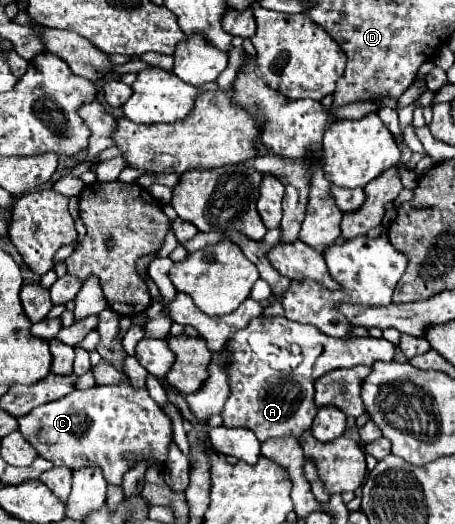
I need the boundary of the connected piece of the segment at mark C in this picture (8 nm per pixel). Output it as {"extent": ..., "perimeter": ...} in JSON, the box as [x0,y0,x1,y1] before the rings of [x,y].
{"extent":[17,379,173,485],"perimeter":[[[129,379],[117,385],[97,385],[85,391],[73,391],[67,397],[59,401],[51,401],[45,405],[39,405],[31,413],[17,419],[19,421],[19,433],[37,449],[39,455],[43,455],[53,465],[61,465],[71,469],[73,473],[81,467],[97,465],[103,471],[103,477],[109,485],[123,483],[123,475],[137,467],[137,463],[145,463],[147,467],[159,463],[165,467],[169,445],[173,441],[173,429],[171,419],[161,411],[161,407],[151,399],[147,389],[135,389]]]}

